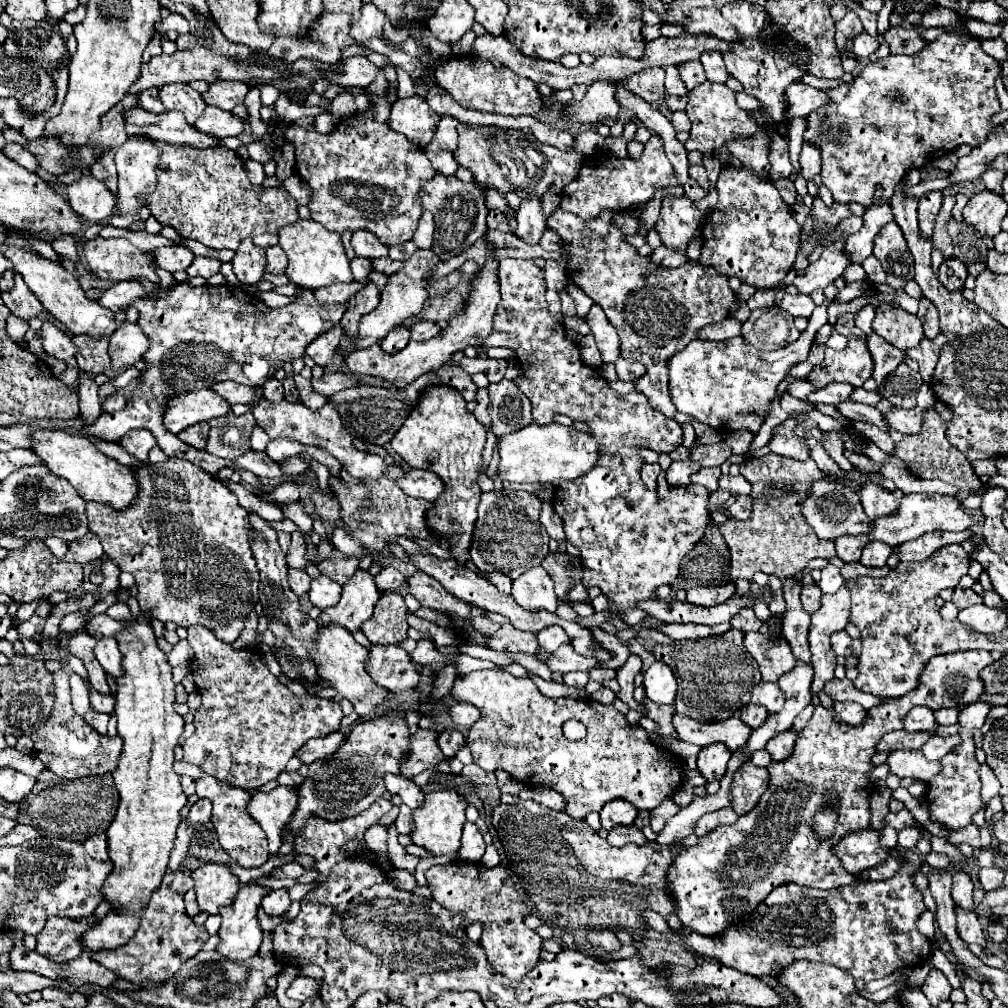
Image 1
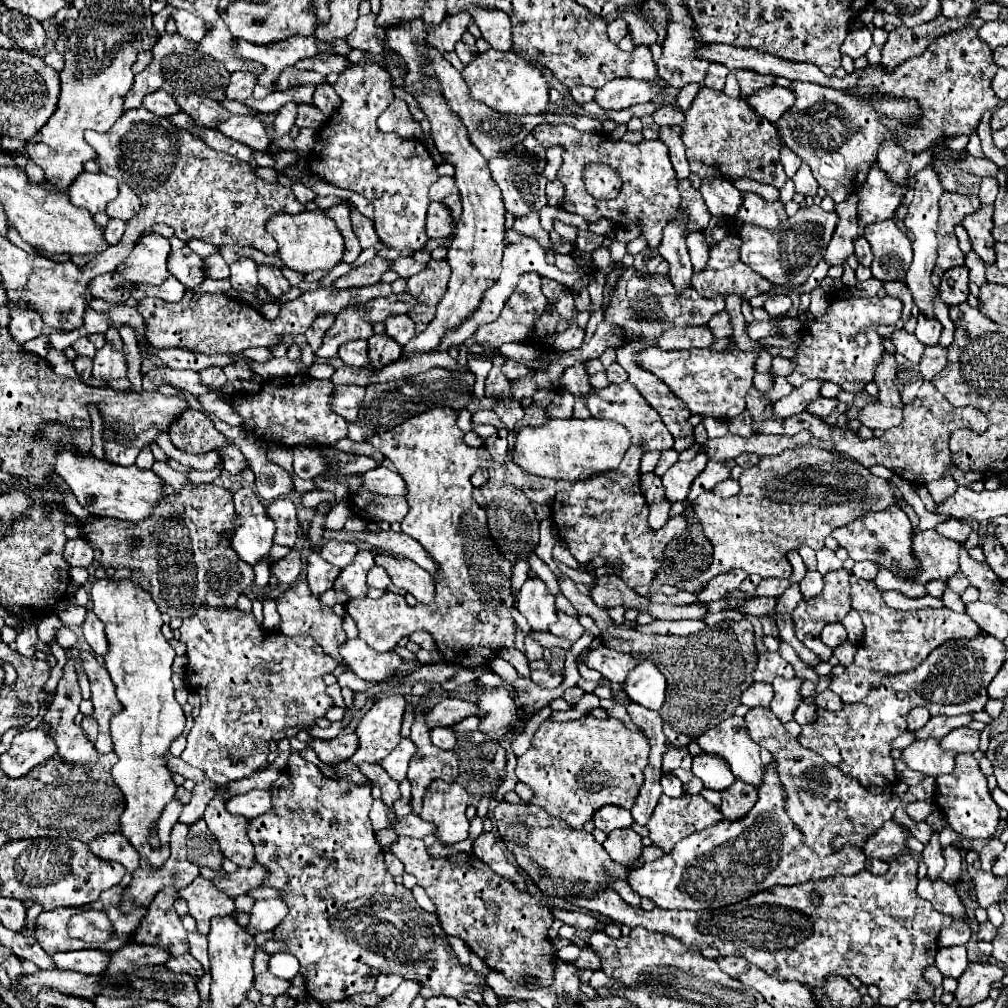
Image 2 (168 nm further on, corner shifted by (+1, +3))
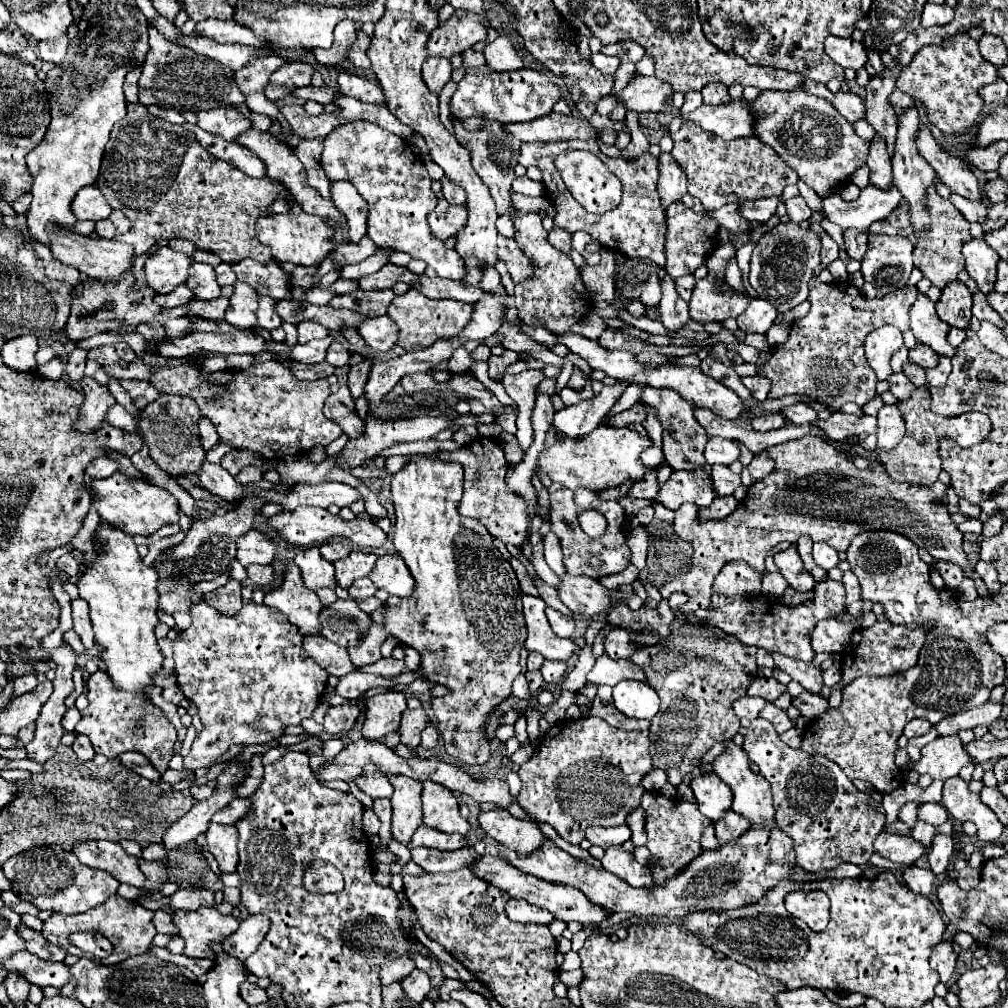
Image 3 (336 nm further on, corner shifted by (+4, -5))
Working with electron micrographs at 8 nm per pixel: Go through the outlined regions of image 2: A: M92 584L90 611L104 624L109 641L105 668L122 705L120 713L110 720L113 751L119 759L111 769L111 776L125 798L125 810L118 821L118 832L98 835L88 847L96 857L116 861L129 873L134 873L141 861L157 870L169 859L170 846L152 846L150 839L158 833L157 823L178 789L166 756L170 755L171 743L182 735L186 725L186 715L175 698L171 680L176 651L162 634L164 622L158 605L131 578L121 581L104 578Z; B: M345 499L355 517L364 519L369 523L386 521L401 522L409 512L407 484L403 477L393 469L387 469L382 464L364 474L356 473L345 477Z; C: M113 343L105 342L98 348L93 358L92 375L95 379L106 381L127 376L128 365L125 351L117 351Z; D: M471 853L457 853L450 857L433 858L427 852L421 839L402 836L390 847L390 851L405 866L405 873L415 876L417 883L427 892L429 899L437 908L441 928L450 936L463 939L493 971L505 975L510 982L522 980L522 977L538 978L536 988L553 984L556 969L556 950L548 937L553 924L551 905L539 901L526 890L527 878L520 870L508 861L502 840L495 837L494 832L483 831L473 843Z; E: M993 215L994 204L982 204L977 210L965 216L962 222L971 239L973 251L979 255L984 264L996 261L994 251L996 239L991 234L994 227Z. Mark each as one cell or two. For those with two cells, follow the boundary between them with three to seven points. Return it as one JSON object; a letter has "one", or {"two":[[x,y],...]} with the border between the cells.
{"A":{"two":[[118,831],[134,848],[141,860]]},"B":{"two":[[363,474],[362,481],[365,486],[374,492],[405,496]]},"C":"one","D":{"two":[[471,852],[477,855],[495,872],[507,876],[520,889],[525,890]]},"E":"one"}

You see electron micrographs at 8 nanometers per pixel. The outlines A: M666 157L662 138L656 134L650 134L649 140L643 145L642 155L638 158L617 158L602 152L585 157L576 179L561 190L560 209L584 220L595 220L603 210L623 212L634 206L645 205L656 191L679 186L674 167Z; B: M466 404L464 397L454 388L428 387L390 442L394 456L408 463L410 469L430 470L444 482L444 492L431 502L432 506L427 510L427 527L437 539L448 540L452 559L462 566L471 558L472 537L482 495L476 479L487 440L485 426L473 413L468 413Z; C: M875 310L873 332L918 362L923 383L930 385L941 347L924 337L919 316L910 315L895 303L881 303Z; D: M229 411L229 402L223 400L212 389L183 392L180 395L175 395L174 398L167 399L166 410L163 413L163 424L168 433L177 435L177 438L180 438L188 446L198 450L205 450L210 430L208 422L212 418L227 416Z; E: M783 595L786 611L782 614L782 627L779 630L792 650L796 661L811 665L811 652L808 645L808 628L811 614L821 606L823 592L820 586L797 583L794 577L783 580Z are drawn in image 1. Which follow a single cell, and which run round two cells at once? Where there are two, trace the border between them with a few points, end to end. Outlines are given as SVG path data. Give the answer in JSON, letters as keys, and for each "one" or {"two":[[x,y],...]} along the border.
{"A":"one","B":"one","C":{"two":[[923,336],[916,347],[910,348],[905,353]]},"D":{"two":[[207,422],[201,421],[188,425],[177,435]]},"E":{"two":[[802,584],[799,600],[801,606],[810,614]]}}

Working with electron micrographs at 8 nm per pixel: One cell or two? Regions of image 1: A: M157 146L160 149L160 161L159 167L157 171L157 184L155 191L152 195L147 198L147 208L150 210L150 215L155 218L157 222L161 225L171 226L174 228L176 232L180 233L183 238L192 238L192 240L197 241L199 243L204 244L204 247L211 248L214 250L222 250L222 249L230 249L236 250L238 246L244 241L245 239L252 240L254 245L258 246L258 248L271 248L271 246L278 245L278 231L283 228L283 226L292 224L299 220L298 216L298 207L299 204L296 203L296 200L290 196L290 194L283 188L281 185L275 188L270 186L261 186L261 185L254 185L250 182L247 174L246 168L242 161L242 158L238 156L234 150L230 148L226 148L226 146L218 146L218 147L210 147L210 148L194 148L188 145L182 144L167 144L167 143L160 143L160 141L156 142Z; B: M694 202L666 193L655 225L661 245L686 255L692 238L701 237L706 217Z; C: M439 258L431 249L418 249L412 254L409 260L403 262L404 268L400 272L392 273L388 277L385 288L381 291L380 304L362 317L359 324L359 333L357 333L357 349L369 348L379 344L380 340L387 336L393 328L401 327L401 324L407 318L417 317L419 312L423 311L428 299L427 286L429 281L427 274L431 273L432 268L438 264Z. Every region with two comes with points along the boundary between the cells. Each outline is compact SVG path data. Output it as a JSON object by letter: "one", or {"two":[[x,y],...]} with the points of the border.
{"A":"one","B":"one","C":"one"}

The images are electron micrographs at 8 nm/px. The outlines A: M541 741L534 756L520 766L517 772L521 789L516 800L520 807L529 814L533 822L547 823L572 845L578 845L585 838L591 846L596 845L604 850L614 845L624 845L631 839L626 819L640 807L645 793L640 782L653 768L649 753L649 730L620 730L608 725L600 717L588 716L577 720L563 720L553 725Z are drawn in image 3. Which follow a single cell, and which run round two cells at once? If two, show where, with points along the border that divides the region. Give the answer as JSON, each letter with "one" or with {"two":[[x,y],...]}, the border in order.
{"A":{"two":[[624,824],[616,826],[591,825],[584,832],[585,837]]}}

